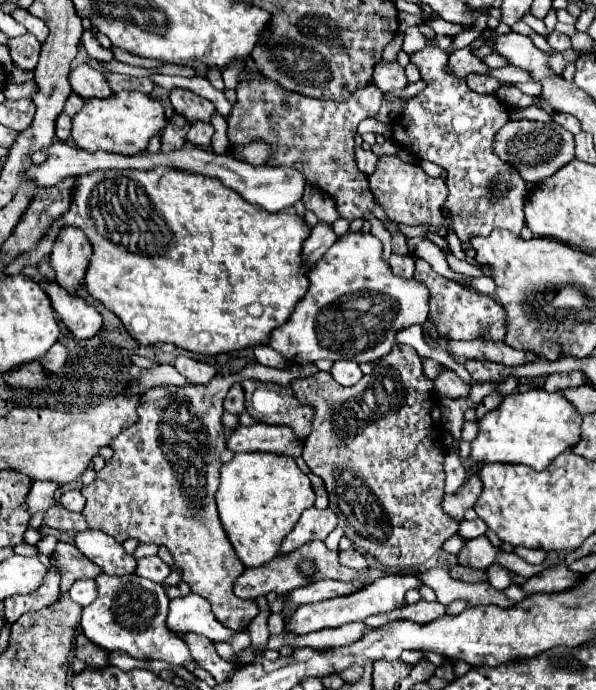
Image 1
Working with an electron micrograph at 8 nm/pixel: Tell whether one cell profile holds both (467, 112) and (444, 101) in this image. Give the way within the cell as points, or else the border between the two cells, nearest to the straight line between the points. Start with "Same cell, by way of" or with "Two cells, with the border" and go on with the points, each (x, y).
Same cell, by way of (455, 107)

